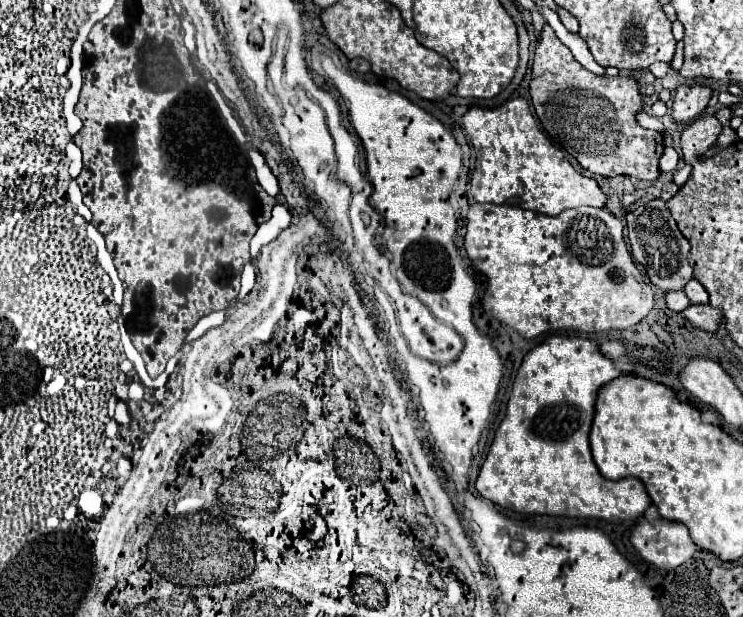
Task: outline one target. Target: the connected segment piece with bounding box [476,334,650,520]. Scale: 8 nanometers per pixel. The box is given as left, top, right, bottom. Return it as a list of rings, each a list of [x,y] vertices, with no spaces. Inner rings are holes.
[[[554,334],[532,348],[518,368],[506,418],[480,468],[476,490],[500,508],[522,514],[540,514],[540,502],[550,494],[560,502],[552,514],[602,520],[640,518],[650,506],[644,484],[638,478],[602,478],[588,444],[598,390],[620,374],[588,338]]]

